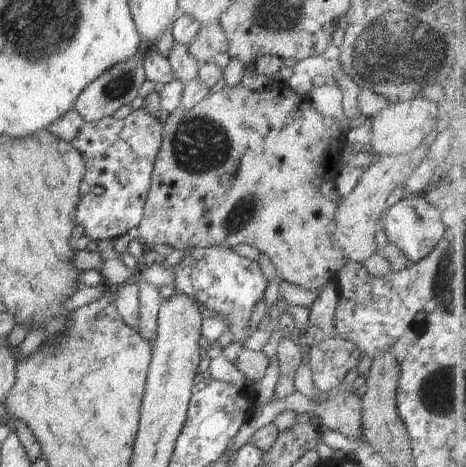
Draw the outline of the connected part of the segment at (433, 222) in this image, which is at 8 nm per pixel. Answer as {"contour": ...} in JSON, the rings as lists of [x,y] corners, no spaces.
{"contour":[[[423,194],[407,196],[394,206],[388,207],[381,215],[378,225],[381,226],[386,239],[404,252],[412,264],[424,260],[446,232],[446,225],[441,219],[440,207],[428,204]]]}

